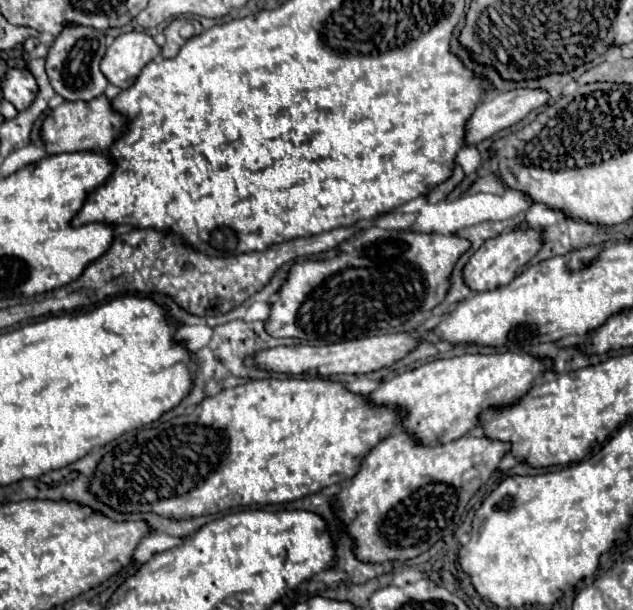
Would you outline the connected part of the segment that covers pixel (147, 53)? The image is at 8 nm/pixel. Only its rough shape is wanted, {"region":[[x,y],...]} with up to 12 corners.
{"region":[[122,33],[100,69],[128,89],[160,47],[148,33]]}

